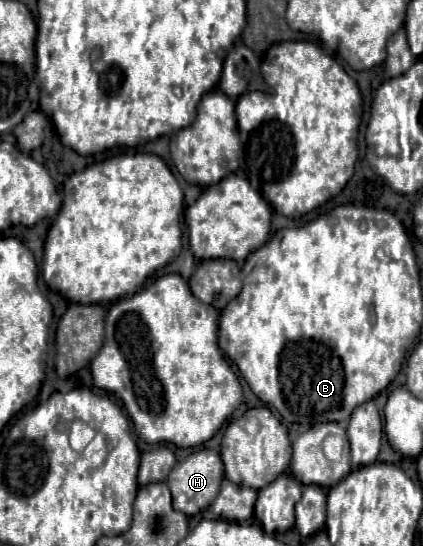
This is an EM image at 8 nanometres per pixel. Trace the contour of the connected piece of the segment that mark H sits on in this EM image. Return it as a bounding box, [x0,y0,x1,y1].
[167,449,223,515]

